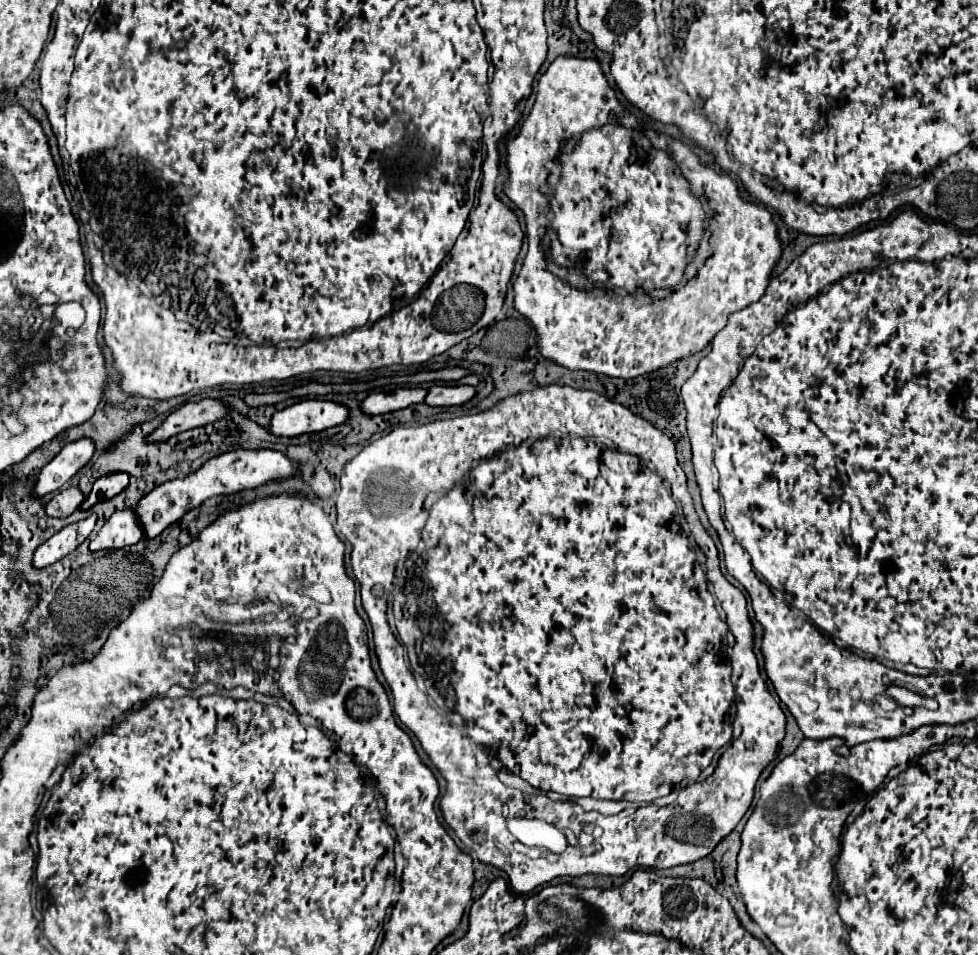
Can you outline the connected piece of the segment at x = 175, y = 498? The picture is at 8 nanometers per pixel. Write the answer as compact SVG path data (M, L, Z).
M234 449L234 451L212 457L198 471L188 473L184 479L174 479L174 481L168 481L164 485L152 489L148 495L144 495L138 501L138 519L142 519L142 525L146 527L146 537L156 537L168 525L182 519L182 515L186 515L186 511L192 511L194 507L202 505L210 497L232 495L232 493L238 493L244 489L256 489L260 485L276 481L276 479L286 481L286 479L294 477L298 471L300 471L300 465L280 451Z

